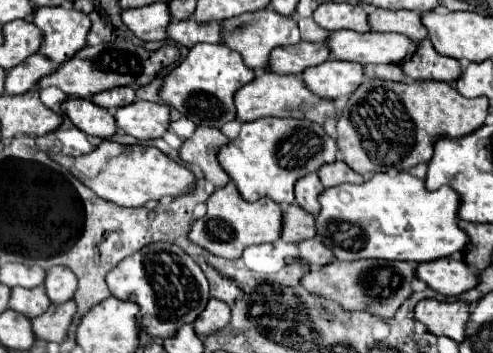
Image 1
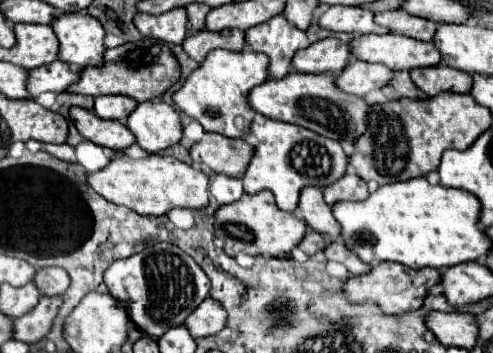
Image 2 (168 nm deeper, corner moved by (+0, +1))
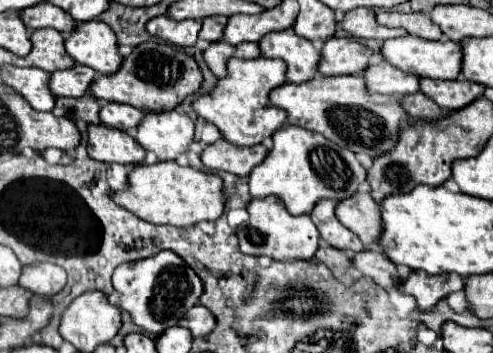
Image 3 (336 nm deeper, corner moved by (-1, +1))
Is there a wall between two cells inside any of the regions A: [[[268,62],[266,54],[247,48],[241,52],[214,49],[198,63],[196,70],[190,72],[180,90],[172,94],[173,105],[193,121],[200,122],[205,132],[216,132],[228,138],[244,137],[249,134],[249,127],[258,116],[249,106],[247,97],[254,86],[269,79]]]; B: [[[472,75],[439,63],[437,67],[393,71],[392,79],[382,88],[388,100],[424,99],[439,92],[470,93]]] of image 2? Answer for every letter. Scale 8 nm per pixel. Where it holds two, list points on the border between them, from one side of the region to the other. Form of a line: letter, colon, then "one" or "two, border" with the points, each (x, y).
A: one
B: two, border (409, 71), (408, 74), (413, 83), (427, 96)

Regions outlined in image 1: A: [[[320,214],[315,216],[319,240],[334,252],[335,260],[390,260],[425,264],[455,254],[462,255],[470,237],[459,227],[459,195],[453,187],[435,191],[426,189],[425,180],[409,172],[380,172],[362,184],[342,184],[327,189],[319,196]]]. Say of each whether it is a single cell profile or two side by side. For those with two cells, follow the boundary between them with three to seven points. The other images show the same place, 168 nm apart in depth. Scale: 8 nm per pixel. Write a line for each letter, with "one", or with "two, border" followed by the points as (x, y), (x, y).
A: one

